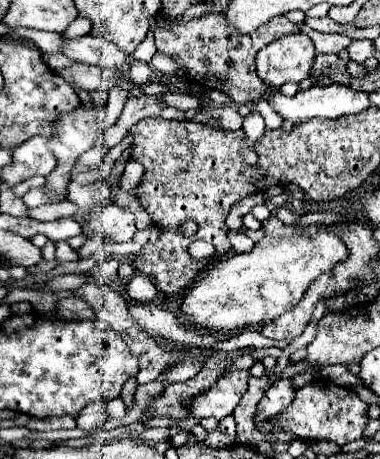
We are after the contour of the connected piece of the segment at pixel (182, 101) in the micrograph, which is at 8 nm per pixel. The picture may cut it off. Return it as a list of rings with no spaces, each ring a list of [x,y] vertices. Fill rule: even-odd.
[[[168,92],[162,96],[164,102],[168,106],[174,106],[174,108],[180,108],[180,110],[188,110],[188,108],[200,108],[200,98],[198,96],[192,96],[192,94],[182,94],[182,92]]]

